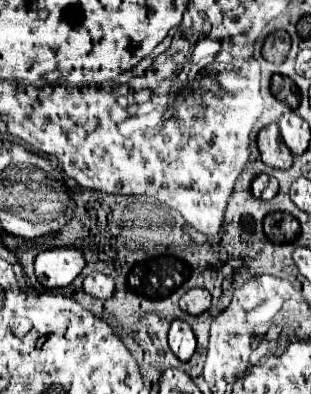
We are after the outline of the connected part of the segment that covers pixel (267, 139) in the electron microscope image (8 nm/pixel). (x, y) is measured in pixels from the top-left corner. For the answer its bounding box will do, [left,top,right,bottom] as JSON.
[257,123,293,169]

